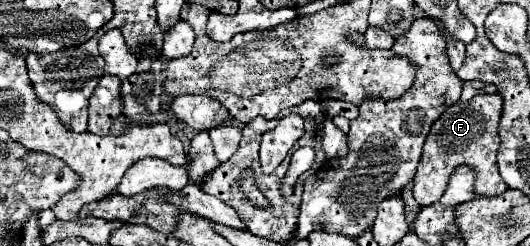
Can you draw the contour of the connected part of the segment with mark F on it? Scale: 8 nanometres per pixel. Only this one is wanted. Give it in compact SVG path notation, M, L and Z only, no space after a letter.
M486 94L474 96L470 102L456 102L454 106L446 108L442 116L434 122L422 158L418 162L418 170L414 176L414 198L420 206L430 206L438 202L448 186L448 178L456 166L470 166L476 172L474 192L480 196L498 196L508 190L504 180L498 174L496 166L496 152L500 146L498 136L498 122L502 114L502 100L500 94Z

